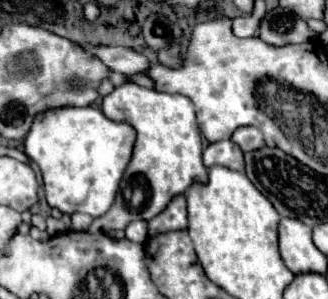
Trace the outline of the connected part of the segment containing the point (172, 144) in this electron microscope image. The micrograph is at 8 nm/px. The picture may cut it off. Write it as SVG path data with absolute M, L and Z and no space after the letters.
M127 80L103 98L101 108L107 118L133 126L137 138L115 204L107 214L95 218L95 222L89 226L89 232L107 234L109 230L125 230L125 226L137 218L151 220L165 210L173 196L183 194L193 182L207 180L207 168L201 160L203 146L195 108L187 96L149 90Z

